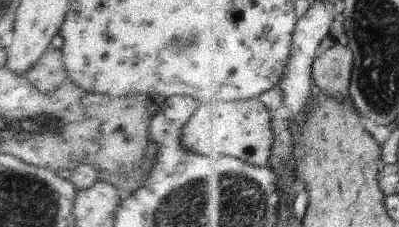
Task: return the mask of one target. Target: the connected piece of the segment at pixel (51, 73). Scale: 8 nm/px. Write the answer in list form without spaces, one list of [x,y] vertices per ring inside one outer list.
[[[48,49],[24,77],[42,93],[51,94],[57,90],[68,78],[64,67],[63,53],[58,49]]]

